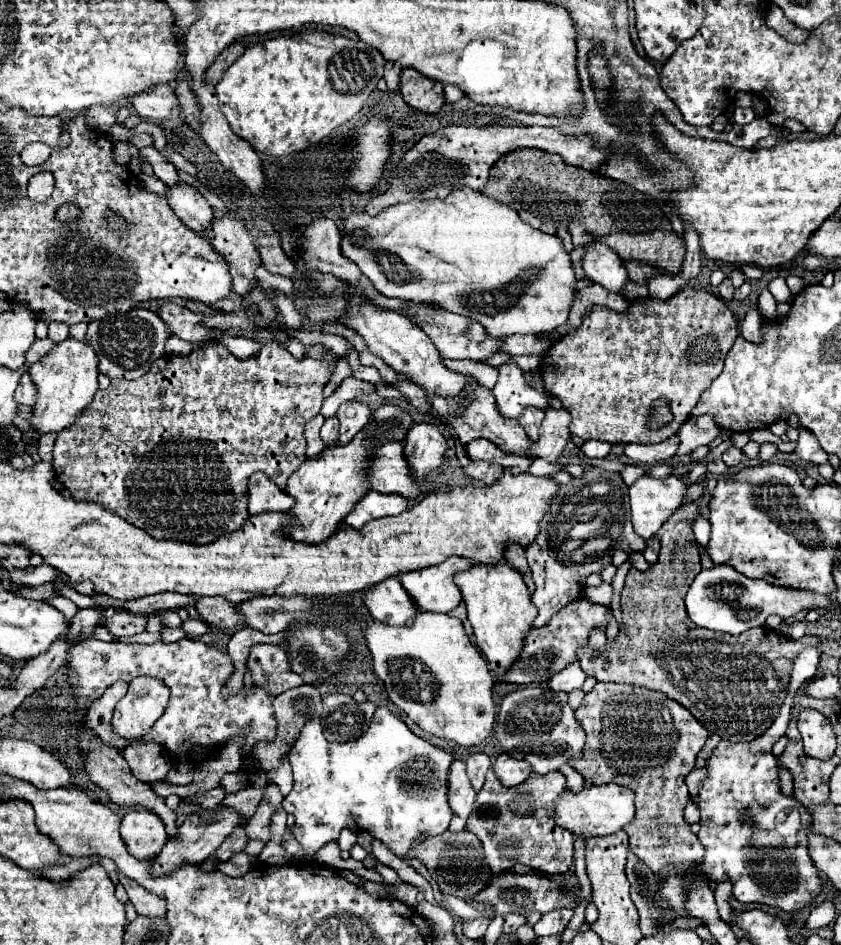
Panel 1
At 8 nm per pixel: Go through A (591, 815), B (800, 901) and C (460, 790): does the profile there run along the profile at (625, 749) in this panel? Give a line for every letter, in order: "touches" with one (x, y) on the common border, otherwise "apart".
A: touches (627, 787)
B: touches (687, 784)
C: apart

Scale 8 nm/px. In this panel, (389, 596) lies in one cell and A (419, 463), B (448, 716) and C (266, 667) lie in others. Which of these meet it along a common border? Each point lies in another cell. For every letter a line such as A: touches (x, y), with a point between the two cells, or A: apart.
A: apart
B: touches (388, 623)
C: apart

